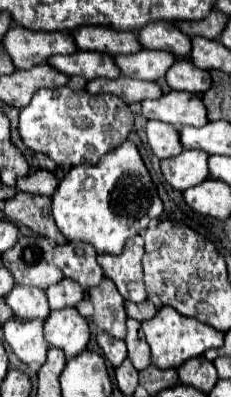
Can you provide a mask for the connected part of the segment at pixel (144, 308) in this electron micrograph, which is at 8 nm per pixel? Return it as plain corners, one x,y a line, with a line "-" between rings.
145,299
143,303
127,301
127,303
125,303
125,311
127,311
129,317
133,317
133,319
137,319
137,321
147,321
147,319
151,319
151,315
157,313
155,305
153,305
149,299

